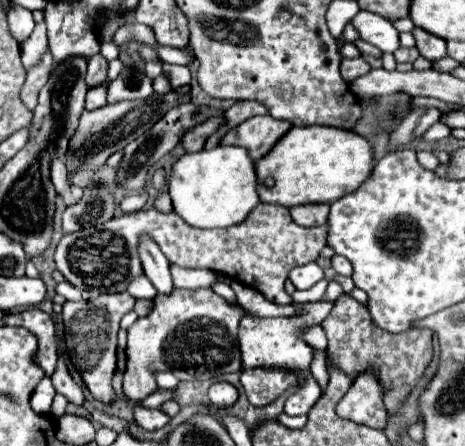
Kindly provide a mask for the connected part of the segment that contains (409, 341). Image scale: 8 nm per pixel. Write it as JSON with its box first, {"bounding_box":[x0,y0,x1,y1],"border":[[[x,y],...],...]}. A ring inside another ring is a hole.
{"bounding_box":[322,294,432,412],"border":[[[342,294],[336,300],[330,316],[322,322],[322,328],[328,338],[326,352],[334,368],[342,368],[342,372],[348,372],[348,376],[354,376],[354,380],[356,376],[360,376],[360,372],[376,368],[376,380],[380,380],[380,384],[388,388],[388,392],[384,392],[384,406],[390,412],[398,410],[398,404],[416,386],[418,378],[432,358],[432,330],[412,328],[402,334],[388,334],[376,328],[366,306],[348,294]]]}

